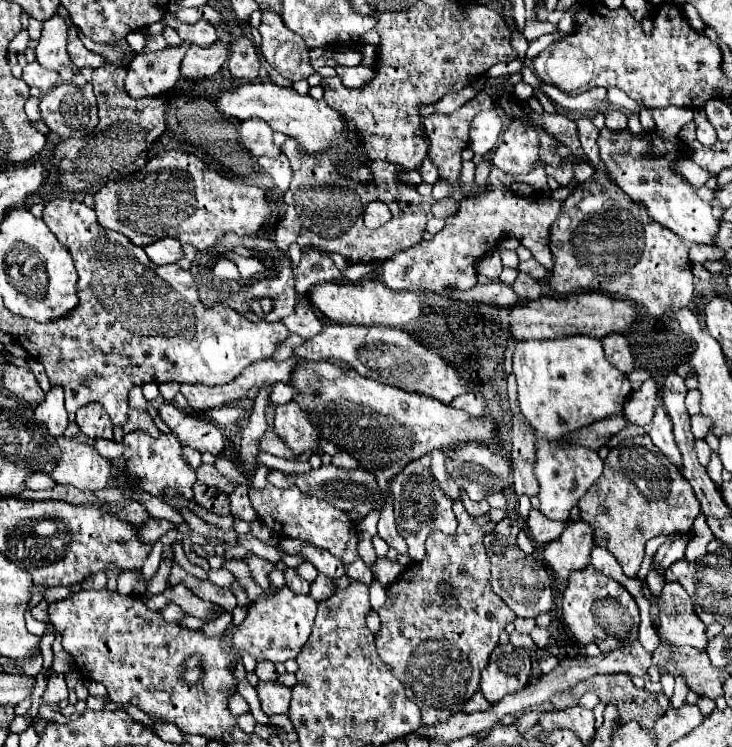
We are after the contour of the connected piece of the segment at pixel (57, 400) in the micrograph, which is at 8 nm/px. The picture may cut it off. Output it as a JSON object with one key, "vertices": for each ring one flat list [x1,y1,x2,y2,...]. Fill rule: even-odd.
{"vertices":[[51,387,45,395,45,401,33,409,33,417,37,423,43,423,53,437,61,437,67,429,67,411,63,405,63,389]]}

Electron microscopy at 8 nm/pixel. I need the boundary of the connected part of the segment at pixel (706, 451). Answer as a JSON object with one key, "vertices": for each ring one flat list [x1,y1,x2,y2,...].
{"vertices":[[696,439,694,446,698,461,702,466,706,467,709,463,709,457,711,454,710,447,708,446,705,440,701,440,701,439]]}

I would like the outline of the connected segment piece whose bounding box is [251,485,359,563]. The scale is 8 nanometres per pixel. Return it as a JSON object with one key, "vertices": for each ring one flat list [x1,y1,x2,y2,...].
{"vertices":[[267,485,261,491,251,489,251,505,255,507,261,521,281,537,297,537,297,539,309,541,317,547,329,549,335,557,343,559,345,563,353,563,359,557,359,553,357,553,357,545,359,545,357,527,351,523,347,513,317,499,317,497,303,495,297,487,277,489,277,487]]}

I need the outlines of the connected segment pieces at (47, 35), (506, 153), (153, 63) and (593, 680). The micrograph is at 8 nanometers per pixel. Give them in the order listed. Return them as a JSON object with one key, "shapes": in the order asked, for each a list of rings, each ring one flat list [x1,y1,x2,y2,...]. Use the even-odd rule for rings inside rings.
{"shapes":[[[51,17,43,23,43,33,35,49,39,65,59,71,59,67,71,67,73,63,65,51,67,45,67,25,61,17]],[[513,121,503,133,503,141,495,149,493,165,509,175,527,175,535,169,539,137,535,129,525,127,521,121]],[[189,41,177,47,165,47,155,53,137,53,127,67,125,89,133,99,161,97,181,79,179,65,191,47]],[[593,675,587,681,581,681,575,689,571,689,567,695,555,695,551,697,553,707,557,707,559,711,563,711,567,705,575,703,583,693,595,693,603,703,615,705,617,713,619,713,619,723,625,725,629,721,637,721,643,729,651,729,653,723,659,719,659,712,665,711,665,696,659,697,659,694,653,694,647,689,637,689,631,683,629,675]]]}

